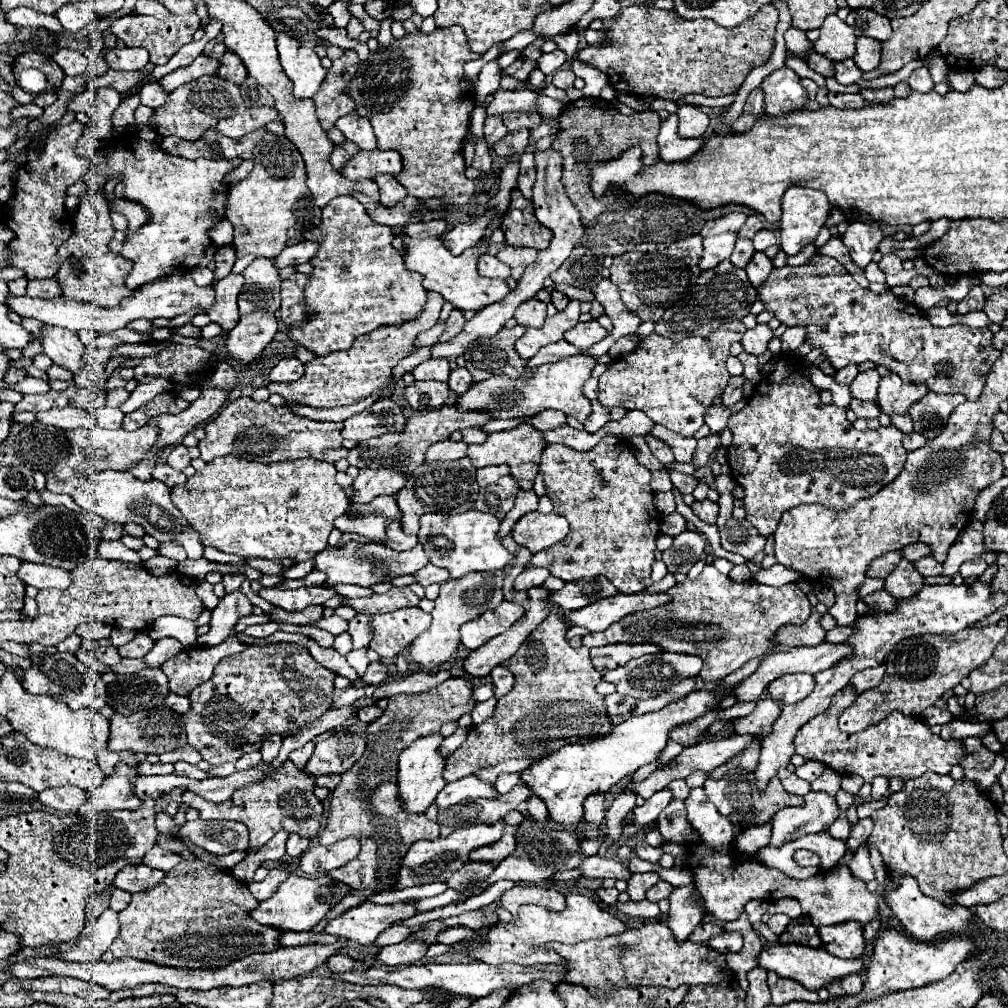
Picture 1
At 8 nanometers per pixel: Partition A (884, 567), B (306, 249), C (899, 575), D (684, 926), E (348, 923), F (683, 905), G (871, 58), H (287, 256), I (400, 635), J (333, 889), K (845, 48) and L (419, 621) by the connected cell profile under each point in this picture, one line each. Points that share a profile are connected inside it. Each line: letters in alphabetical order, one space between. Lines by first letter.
A
B H
C
D F
E
G
I L
J
K

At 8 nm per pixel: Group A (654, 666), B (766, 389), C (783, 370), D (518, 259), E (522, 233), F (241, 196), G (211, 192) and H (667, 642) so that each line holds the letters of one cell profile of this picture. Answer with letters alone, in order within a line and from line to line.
A
B C
D
E
F
G
H

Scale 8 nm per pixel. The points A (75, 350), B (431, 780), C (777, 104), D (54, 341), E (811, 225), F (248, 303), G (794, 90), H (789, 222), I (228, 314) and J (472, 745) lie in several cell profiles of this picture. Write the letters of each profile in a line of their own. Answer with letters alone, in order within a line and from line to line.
A D
B
C G
E H
F
I
J

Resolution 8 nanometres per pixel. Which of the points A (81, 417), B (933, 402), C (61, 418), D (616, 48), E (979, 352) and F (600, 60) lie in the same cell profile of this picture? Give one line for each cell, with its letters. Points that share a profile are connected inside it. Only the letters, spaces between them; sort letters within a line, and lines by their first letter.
A C
B
D F
E

